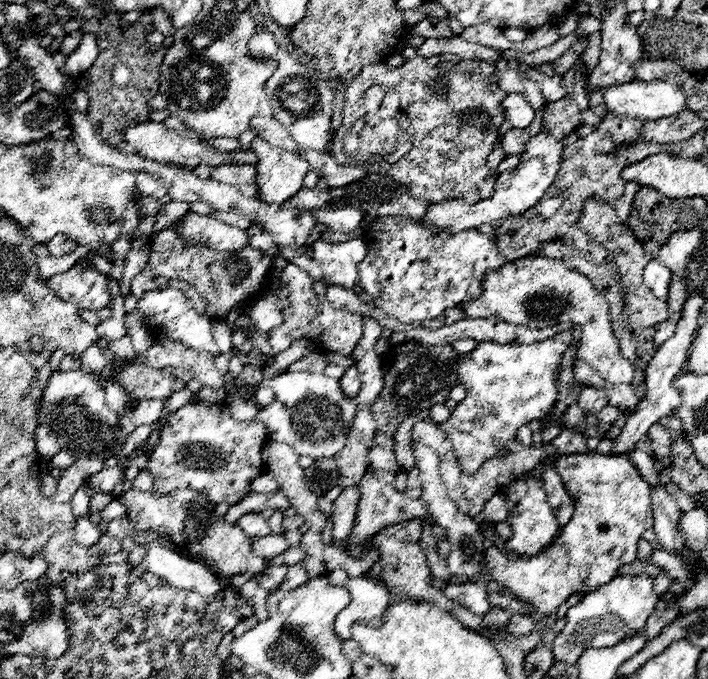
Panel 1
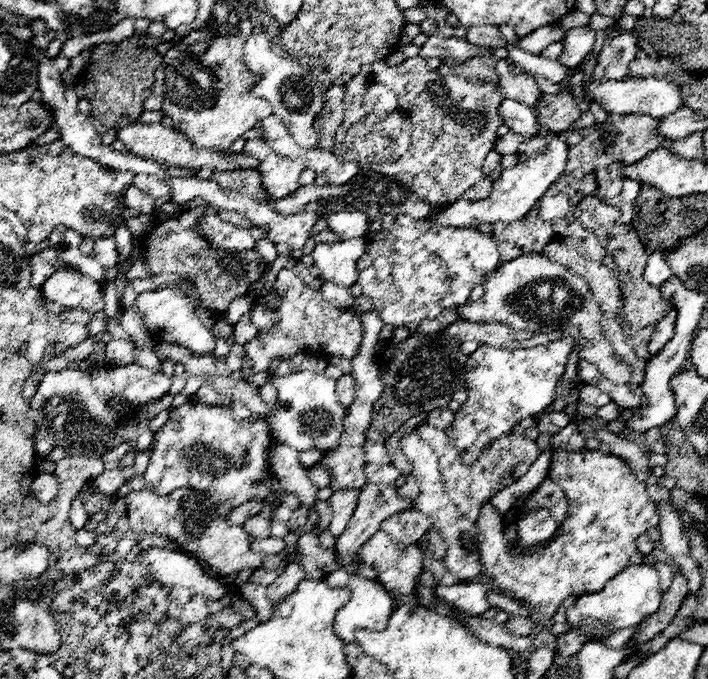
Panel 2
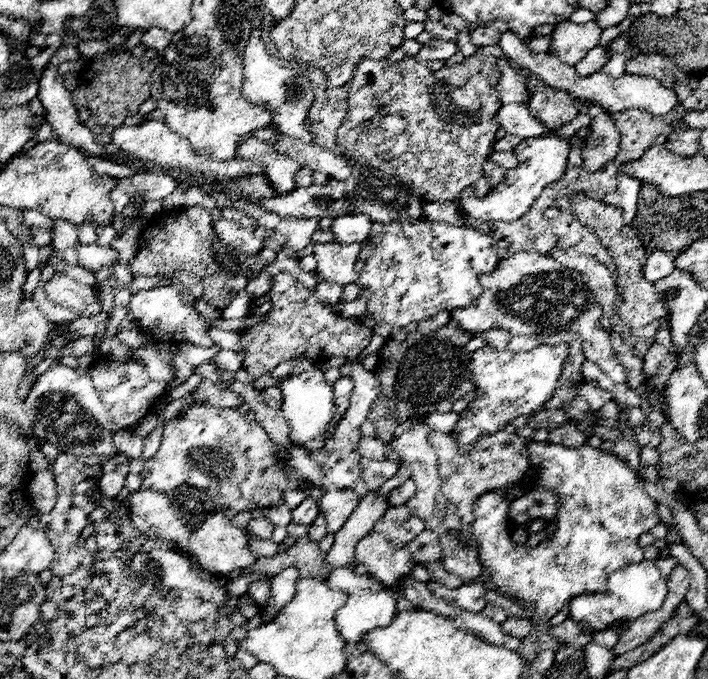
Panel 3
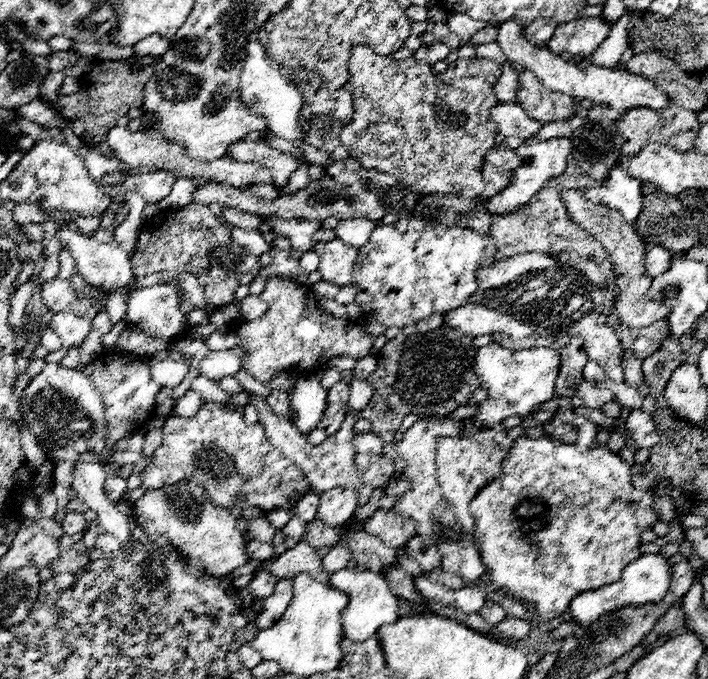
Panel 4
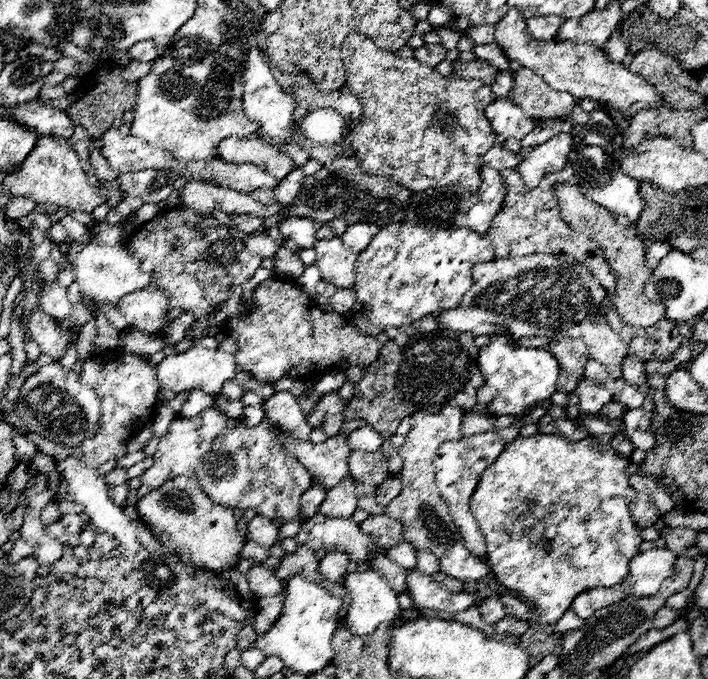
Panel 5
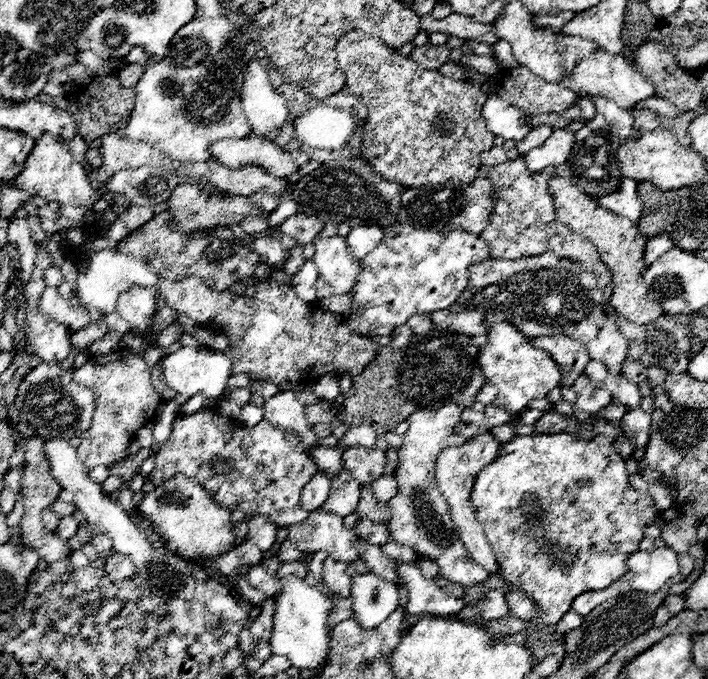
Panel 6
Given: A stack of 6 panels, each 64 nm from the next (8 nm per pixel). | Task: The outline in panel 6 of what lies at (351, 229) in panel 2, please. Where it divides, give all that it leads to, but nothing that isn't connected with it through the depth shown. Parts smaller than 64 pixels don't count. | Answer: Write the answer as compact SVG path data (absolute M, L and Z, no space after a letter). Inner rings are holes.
M356 226L346 236L346 244L348 244L348 250L358 260L362 260L374 246L378 246L382 236L384 236L384 230L378 226Z

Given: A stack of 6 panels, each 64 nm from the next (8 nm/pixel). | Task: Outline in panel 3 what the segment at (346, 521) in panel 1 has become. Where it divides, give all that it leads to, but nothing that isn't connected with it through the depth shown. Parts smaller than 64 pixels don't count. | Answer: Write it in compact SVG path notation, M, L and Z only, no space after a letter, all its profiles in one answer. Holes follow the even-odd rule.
M346 488L346 490L328 490L320 500L320 512L326 516L326 528L330 532L338 532L344 522L352 516L352 512L358 506L358 496L354 490Z

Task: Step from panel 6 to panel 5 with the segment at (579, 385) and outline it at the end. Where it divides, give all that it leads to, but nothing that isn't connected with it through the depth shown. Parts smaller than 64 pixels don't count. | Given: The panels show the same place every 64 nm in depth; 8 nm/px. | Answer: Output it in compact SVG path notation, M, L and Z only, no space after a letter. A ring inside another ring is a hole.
M582 378L574 390L578 396L580 396L580 404L578 408L582 412L588 412L588 414L596 414L600 412L600 408L608 402L612 402L612 394L608 388L604 386L596 386L592 380L586 380Z

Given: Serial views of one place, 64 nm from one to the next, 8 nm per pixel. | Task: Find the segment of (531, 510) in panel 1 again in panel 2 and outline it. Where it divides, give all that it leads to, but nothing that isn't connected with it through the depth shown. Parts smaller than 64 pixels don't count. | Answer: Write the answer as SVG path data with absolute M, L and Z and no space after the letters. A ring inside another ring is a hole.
M538 510L538 512L528 512L518 518L518 540L522 548L532 548L540 546L542 542L548 542L554 532L558 530L558 524L554 518L548 514L548 510Z

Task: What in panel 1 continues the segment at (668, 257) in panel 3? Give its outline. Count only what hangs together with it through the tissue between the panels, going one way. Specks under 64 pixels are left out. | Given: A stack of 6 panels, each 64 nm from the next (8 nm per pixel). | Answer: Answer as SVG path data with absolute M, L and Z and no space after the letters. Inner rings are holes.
M652 258L644 268L644 284L652 286L652 292L656 292L658 298L664 298L664 300L668 298L670 278L672 278L672 272L656 258Z

